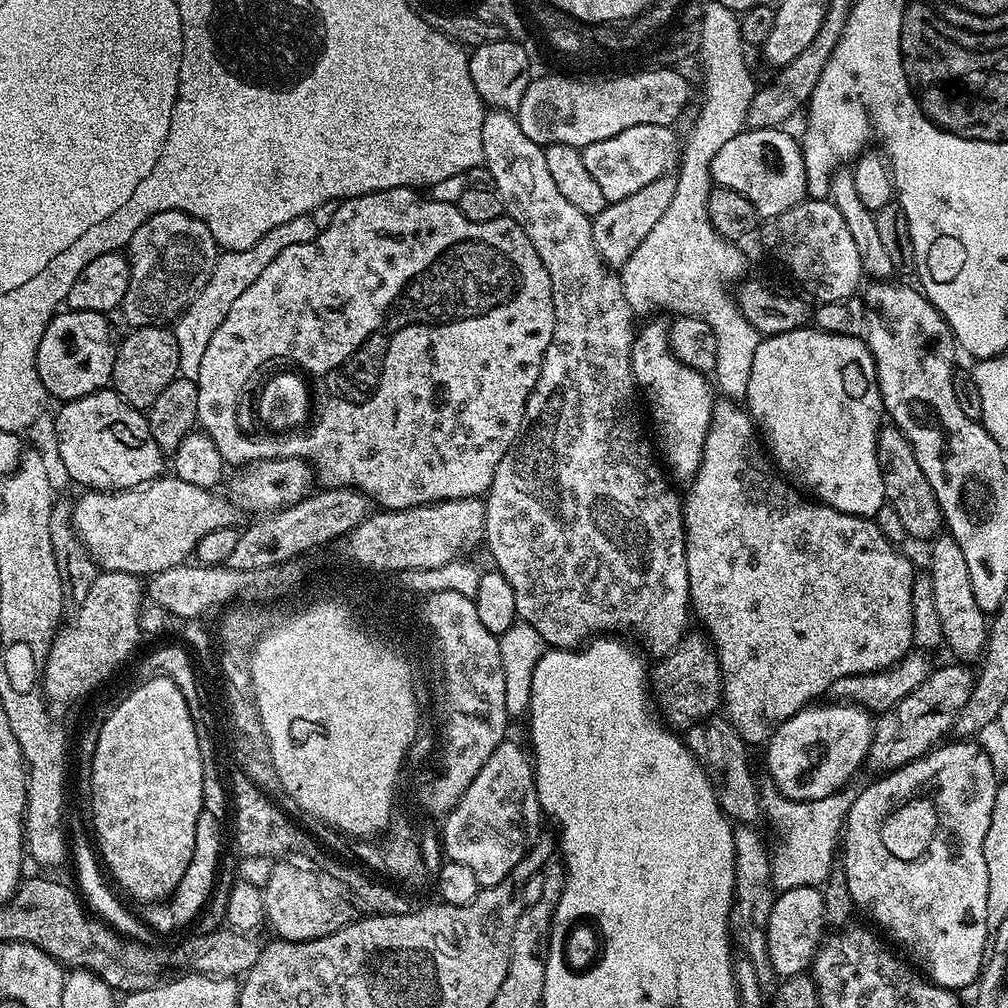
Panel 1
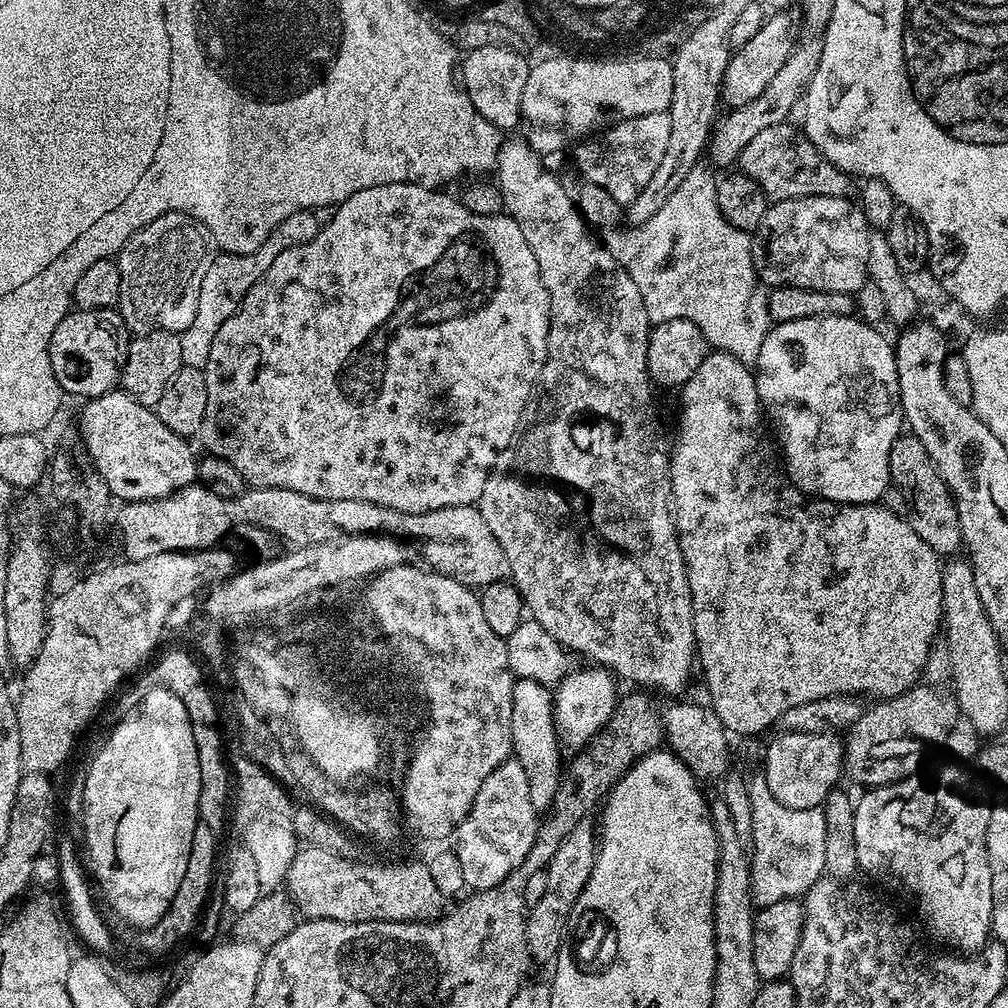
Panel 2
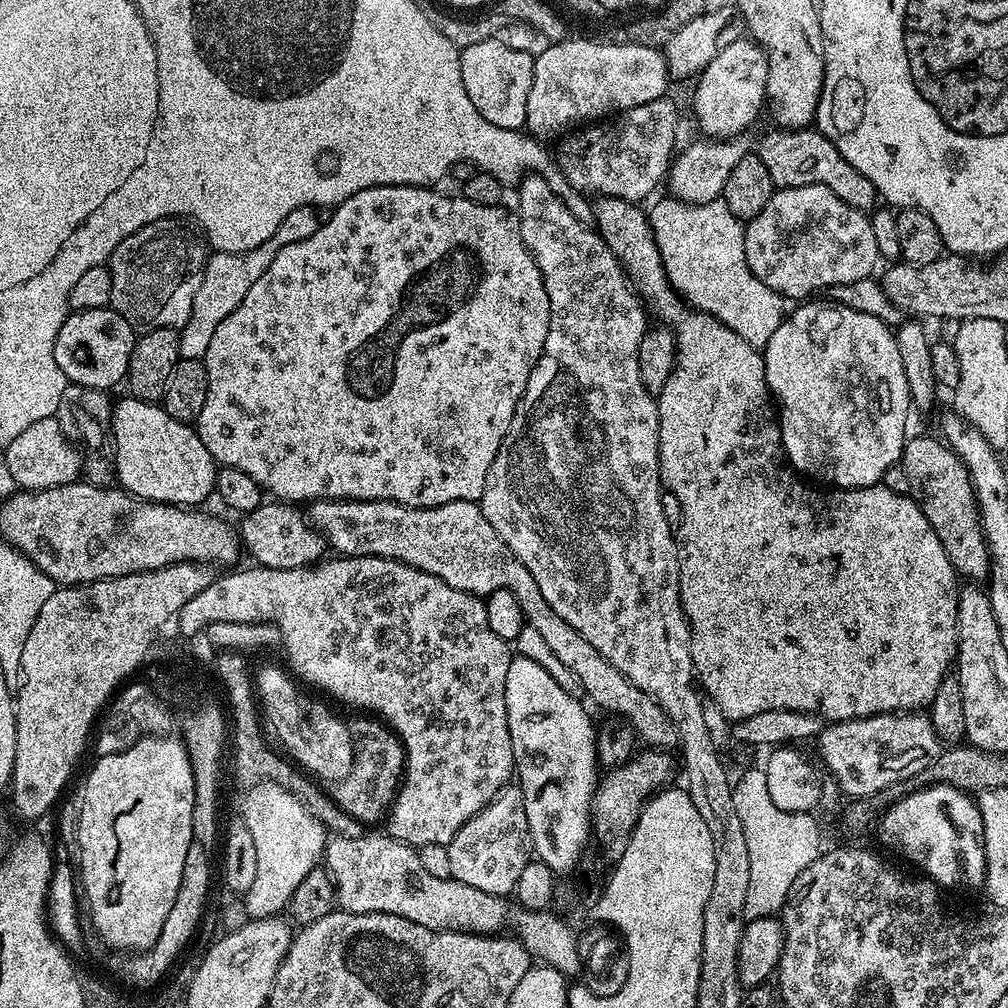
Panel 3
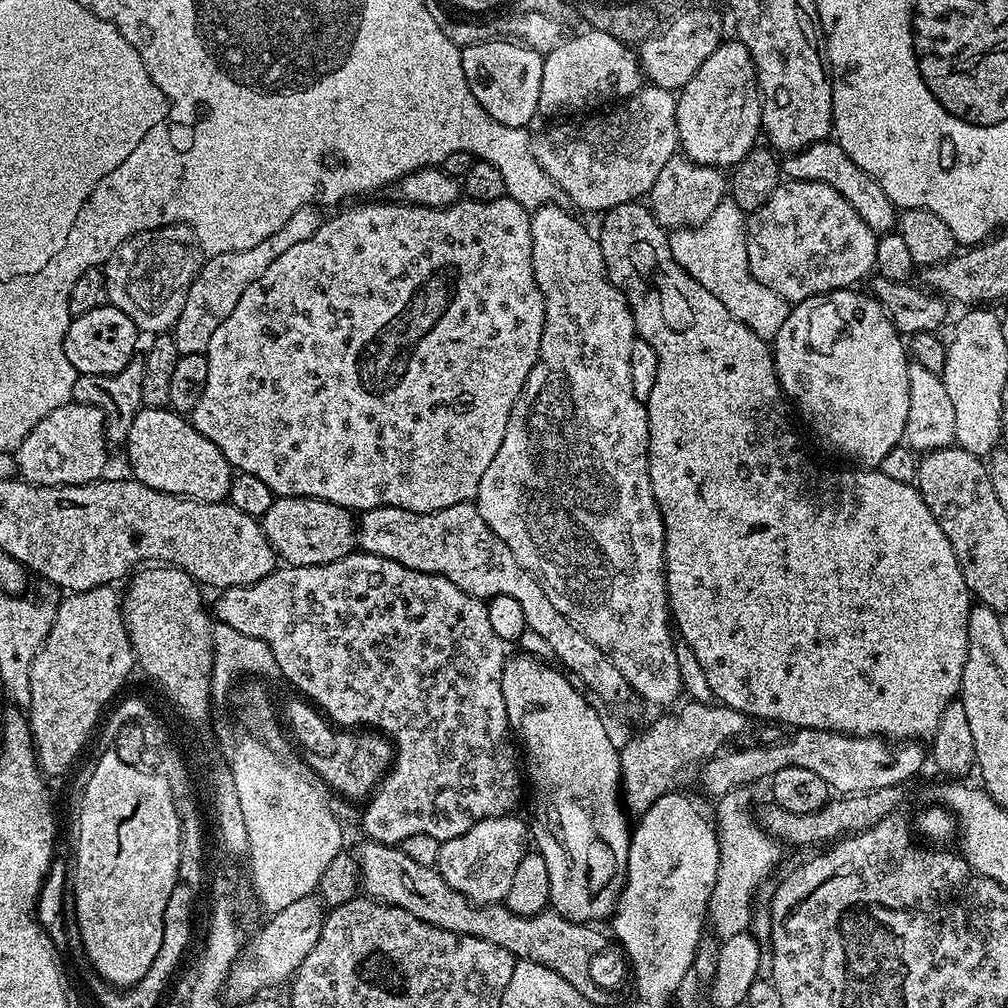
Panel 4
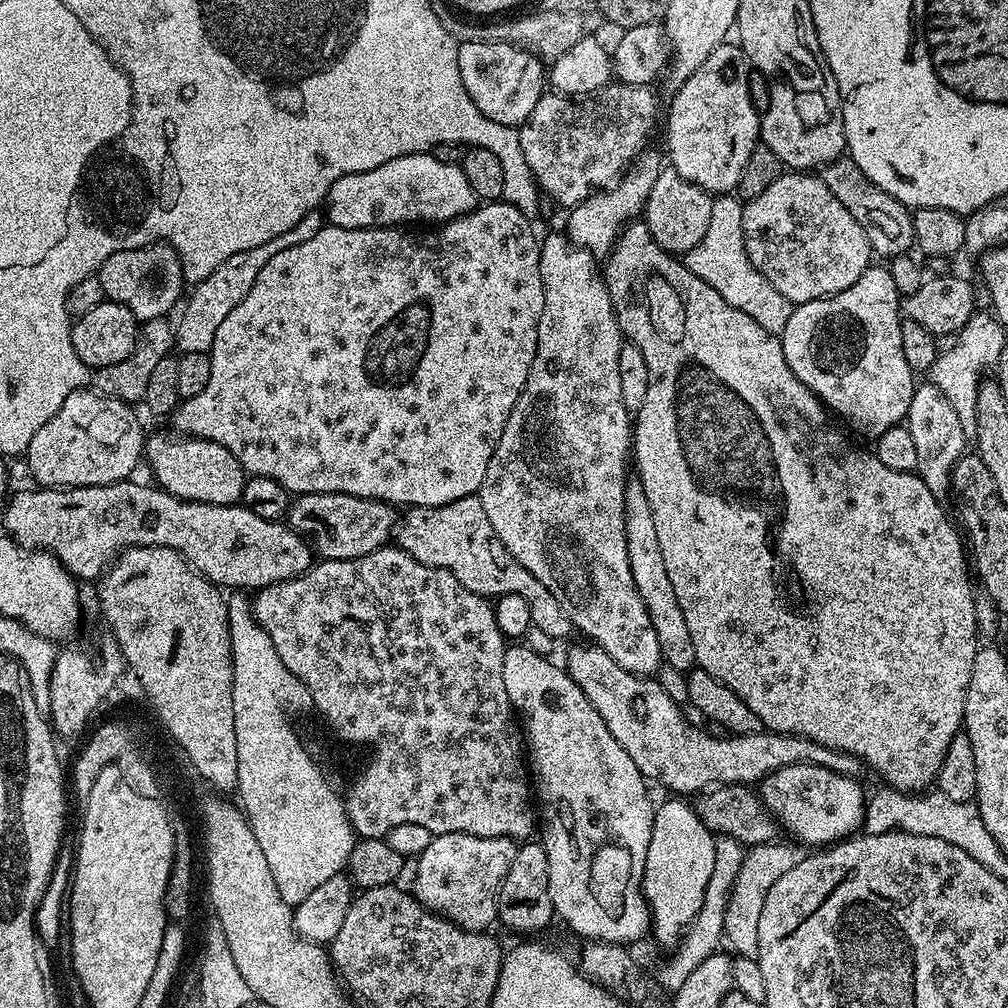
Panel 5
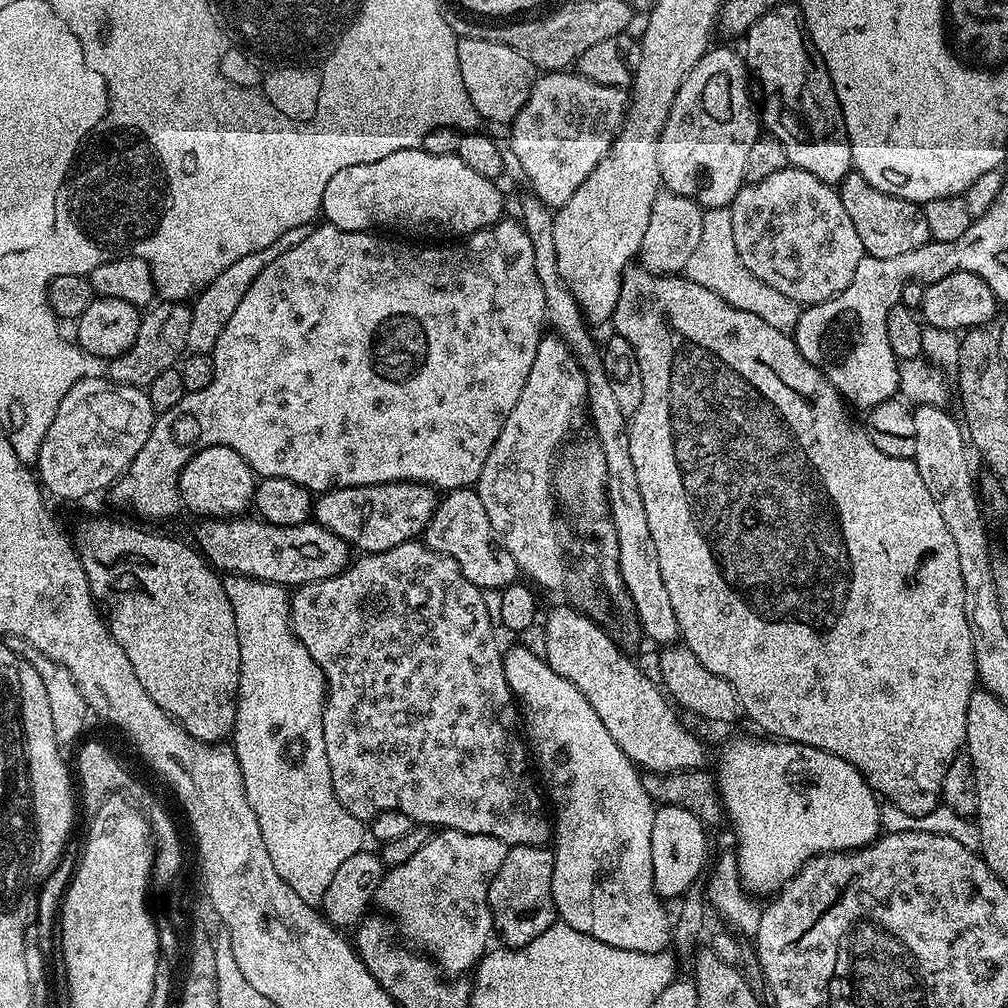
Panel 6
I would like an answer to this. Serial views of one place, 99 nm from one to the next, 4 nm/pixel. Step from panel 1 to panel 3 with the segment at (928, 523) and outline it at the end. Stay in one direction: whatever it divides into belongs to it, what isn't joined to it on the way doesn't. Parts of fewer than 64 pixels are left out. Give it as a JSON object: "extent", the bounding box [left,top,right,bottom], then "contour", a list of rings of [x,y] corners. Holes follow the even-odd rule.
{"extent":[899,436,989,582],"contour":[[[933,436],[905,439],[899,467],[909,478],[910,495],[920,505],[922,514],[926,514],[926,522],[934,526],[934,534],[938,534],[938,542],[942,542],[942,550],[946,550],[946,558],[950,558],[957,577],[968,582],[980,582],[985,579],[989,562],[988,541],[984,539],[980,525],[976,491],[964,463],[943,439]]]}

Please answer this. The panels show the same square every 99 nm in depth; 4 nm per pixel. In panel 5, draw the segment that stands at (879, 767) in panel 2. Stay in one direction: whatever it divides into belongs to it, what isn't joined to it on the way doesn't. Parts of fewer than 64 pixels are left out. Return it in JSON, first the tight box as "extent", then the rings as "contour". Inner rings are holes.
{"extent":[566,642,862,794],"contour":[[[591,642],[580,643],[584,644],[576,644],[568,652],[568,664],[566,663],[568,677],[580,687],[582,694],[586,694],[590,706],[594,706],[594,710],[598,710],[602,722],[606,722],[606,730],[610,730],[610,734],[614,734],[614,742],[618,742],[618,746],[622,746],[622,750],[626,750],[626,754],[630,754],[630,762],[634,762],[634,766],[638,766],[645,781],[657,780],[662,787],[672,791],[669,793],[694,792],[693,794],[700,794],[713,786],[727,784],[752,786],[767,776],[769,772],[777,772],[786,766],[795,764],[826,766],[838,774],[853,778],[861,775],[859,772],[862,772],[862,765],[857,756],[827,748],[810,738],[767,730],[745,736],[731,734],[711,736],[710,733],[695,728],[680,713],[675,698],[656,681],[656,678],[636,676],[630,670],[622,670],[622,666],[618,666],[618,662],[614,662],[614,658],[610,658],[610,654],[606,654],[606,650],[596,647]]]}

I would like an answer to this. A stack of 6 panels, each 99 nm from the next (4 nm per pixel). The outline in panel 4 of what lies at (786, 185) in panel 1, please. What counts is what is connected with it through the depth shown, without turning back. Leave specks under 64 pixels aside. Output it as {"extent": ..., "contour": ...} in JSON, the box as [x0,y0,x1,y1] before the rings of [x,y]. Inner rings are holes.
{"extent":[782,139,898,234],"contour":[[[835,139],[819,140],[800,152],[785,155],[782,172],[790,180],[813,180],[838,190],[838,194],[842,194],[842,198],[846,198],[846,202],[850,202],[850,206],[858,210],[858,218],[862,218],[862,222],[866,222],[872,232],[883,234],[895,229],[898,209],[886,194],[886,190],[882,190],[882,186],[878,186],[878,182],[870,178],[870,174],[866,174],[862,166],[854,163],[850,154],[846,154],[846,150],[842,150],[842,146],[836,143]]]}

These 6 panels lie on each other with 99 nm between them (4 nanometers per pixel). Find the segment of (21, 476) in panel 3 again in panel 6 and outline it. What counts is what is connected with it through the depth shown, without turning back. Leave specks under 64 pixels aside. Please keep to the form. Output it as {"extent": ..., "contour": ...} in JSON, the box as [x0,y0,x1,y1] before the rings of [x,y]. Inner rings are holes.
{"extent":[34,374,156,500],"contour":[[[96,374],[80,379],[66,392],[66,397],[62,398],[50,429],[43,436],[39,458],[34,465],[41,485],[49,495],[52,493],[64,500],[80,500],[102,489],[109,489],[146,444],[155,417],[156,413],[150,406],[145,389],[114,383],[107,377],[96,377]]]}

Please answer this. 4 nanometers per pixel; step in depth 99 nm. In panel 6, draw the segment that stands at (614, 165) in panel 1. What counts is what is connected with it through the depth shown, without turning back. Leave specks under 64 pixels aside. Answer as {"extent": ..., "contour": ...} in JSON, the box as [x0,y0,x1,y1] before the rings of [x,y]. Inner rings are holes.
{"extent":[512,70,629,208],"contour":[[[572,70],[546,72],[535,77],[530,98],[518,110],[512,119],[512,152],[528,179],[531,191],[548,208],[560,208],[570,202],[570,194],[590,178],[590,170],[602,162],[606,150],[610,150],[612,138],[624,124],[624,114],[628,111],[629,93],[614,86],[598,86],[598,82],[590,82],[584,76]]]}

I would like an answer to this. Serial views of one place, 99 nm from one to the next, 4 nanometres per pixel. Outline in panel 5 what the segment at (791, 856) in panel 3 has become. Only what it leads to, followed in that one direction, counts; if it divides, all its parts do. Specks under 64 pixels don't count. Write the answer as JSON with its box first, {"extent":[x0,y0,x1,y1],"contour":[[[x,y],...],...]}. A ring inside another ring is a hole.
{"extent":[664,835,745,990],"contour":[[[717,835],[716,845],[714,846],[714,871],[710,873],[710,882],[706,882],[706,894],[702,902],[702,910],[692,919],[692,925],[685,931],[679,941],[676,953],[668,960],[668,965],[664,968],[664,984],[669,990],[675,990],[694,974],[694,970],[706,958],[710,958],[722,944],[724,937],[723,915],[726,914],[728,894],[734,886],[738,877],[739,867],[742,866],[745,849],[732,836]]]}

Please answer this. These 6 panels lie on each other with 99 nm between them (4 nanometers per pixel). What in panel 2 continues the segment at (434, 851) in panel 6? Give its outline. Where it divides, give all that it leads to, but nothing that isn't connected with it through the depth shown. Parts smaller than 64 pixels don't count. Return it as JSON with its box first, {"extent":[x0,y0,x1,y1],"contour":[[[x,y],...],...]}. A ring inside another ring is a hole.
{"extent":[454,758,538,889],"contour":[[[510,758],[486,778],[470,814],[456,827],[454,851],[462,865],[462,878],[469,889],[493,888],[502,882],[530,854],[530,846],[536,841],[538,813],[530,802],[530,782],[526,782],[526,770],[515,758]]]}

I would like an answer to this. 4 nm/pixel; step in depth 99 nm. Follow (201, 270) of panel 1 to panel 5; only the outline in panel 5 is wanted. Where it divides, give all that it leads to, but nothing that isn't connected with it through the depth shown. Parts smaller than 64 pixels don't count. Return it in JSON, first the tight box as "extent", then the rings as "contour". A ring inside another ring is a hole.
{"extent":[98,242,186,322],"contour":[[[163,242],[147,244],[134,250],[118,250],[118,254],[110,254],[110,258],[102,262],[98,275],[105,297],[111,303],[126,306],[140,322],[167,317],[167,312],[176,303],[176,307],[181,303],[182,293],[186,288],[180,255]]]}

